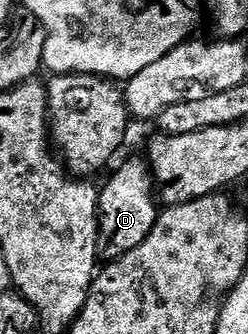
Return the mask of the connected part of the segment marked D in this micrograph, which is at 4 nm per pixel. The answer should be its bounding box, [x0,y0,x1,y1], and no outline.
[98,158,160,261]

